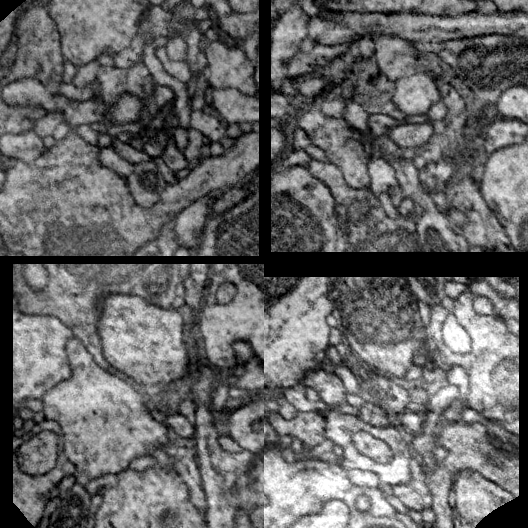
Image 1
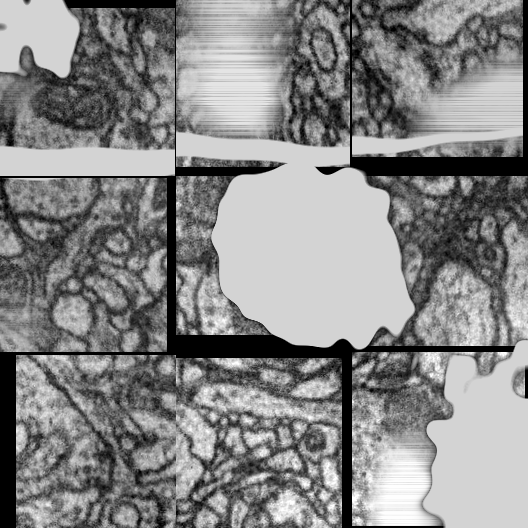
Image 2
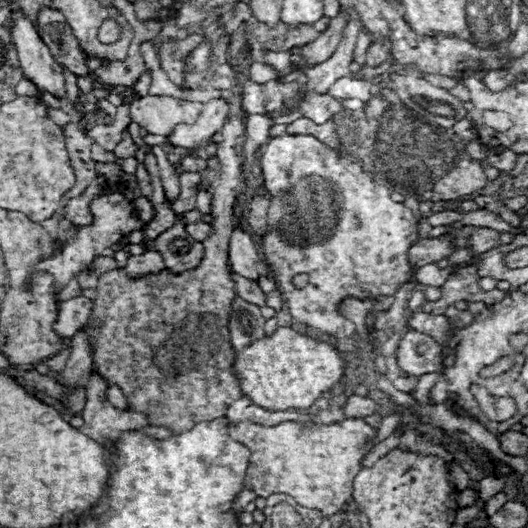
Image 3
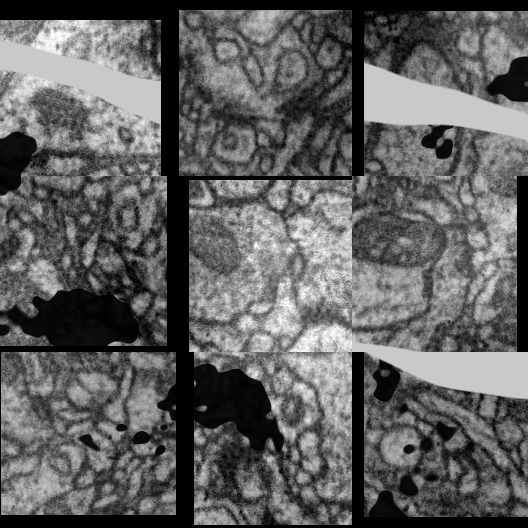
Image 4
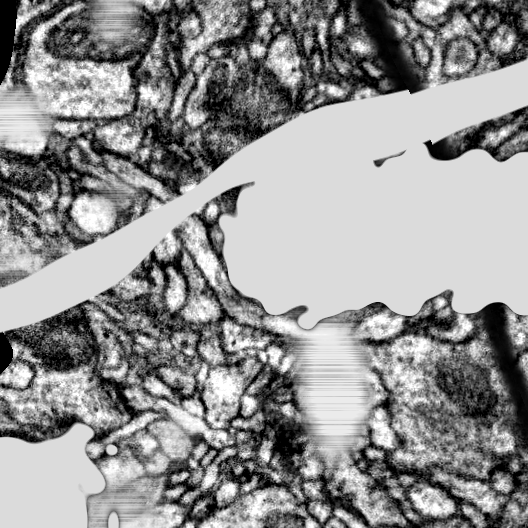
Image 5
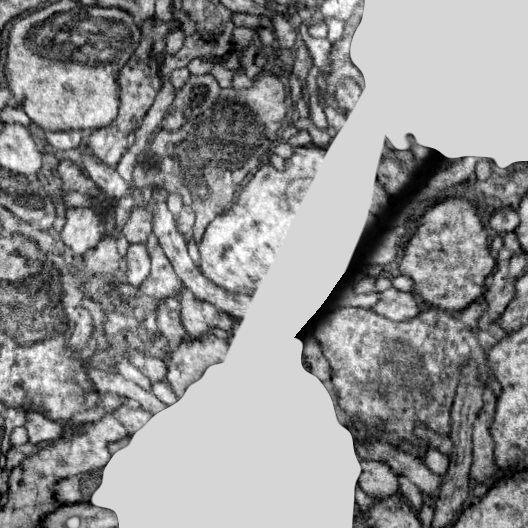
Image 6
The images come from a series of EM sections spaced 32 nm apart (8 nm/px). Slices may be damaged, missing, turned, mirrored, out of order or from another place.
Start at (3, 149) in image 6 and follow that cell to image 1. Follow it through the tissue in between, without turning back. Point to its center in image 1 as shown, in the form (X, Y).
(517, 103)

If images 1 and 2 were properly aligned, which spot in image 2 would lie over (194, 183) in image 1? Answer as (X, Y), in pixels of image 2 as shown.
(286, 411)

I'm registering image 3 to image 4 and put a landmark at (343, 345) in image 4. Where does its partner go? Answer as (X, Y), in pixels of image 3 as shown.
(81, 479)

